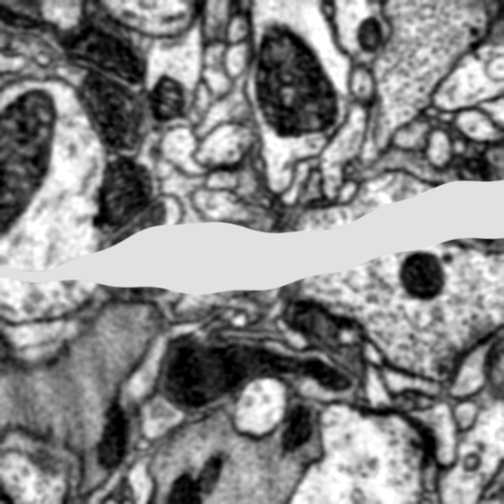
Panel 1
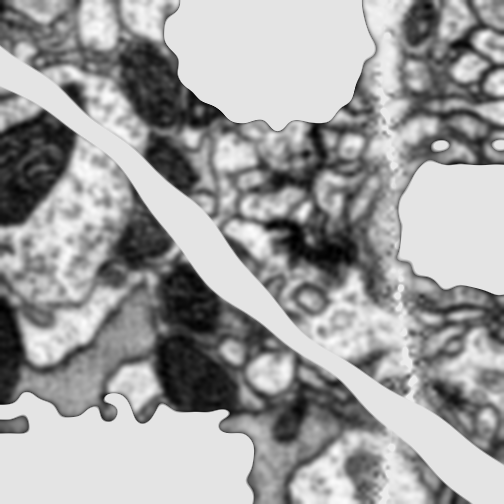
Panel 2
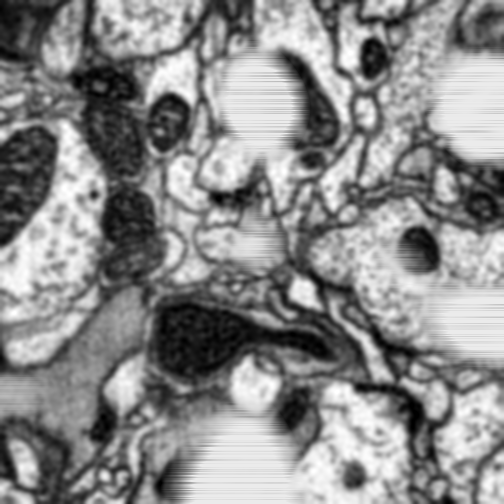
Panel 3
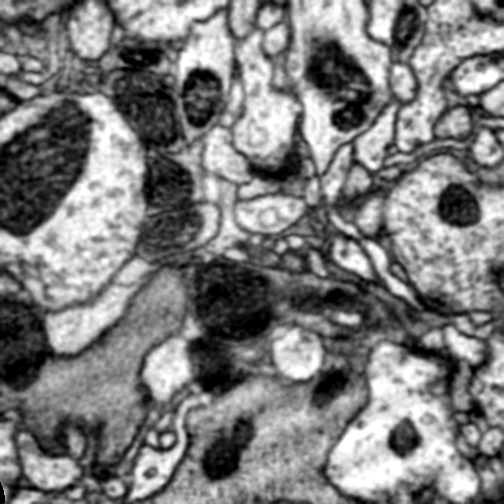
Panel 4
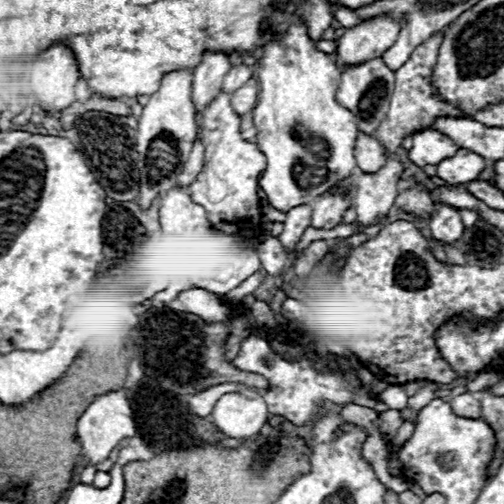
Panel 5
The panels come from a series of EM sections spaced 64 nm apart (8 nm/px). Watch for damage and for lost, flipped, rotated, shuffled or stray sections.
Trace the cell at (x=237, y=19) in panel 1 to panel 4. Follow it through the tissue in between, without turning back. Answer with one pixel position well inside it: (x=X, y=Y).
(x=271, y=14)

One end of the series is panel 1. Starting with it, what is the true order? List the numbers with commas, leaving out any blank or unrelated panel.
1, 3, 4, 5, 2

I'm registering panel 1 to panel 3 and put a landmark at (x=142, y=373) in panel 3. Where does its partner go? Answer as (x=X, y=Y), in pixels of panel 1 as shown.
(x=145, y=400)

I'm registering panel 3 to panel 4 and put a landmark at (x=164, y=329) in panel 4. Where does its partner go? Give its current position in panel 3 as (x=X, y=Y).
(x=119, y=361)

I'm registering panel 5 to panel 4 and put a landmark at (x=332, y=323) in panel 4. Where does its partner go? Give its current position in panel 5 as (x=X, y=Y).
(x=278, y=381)

